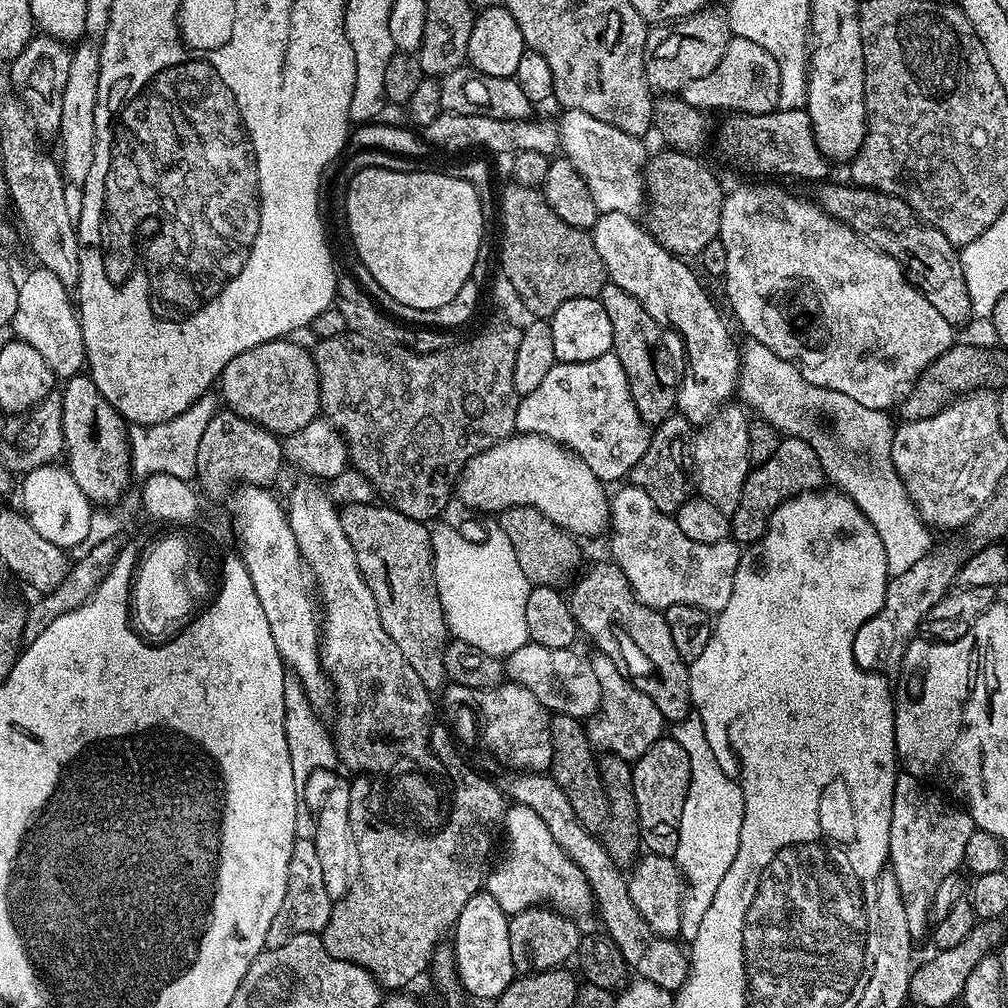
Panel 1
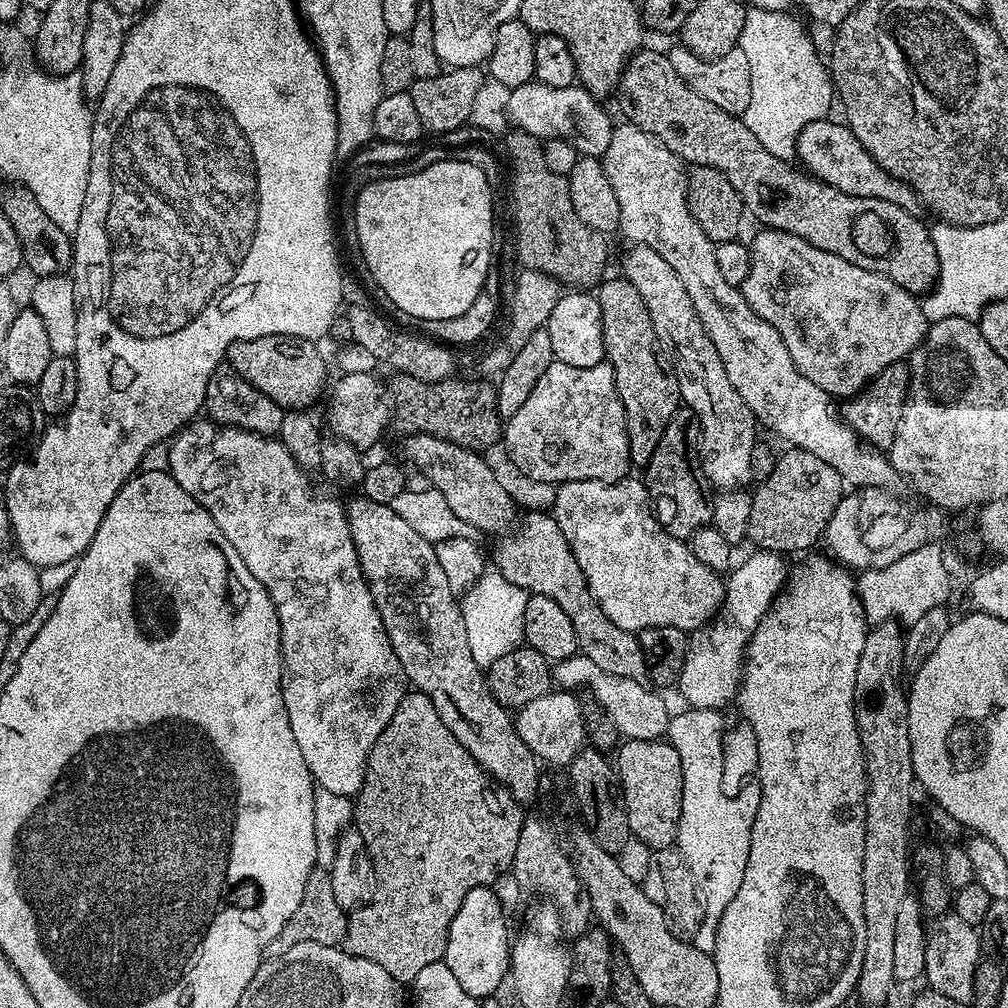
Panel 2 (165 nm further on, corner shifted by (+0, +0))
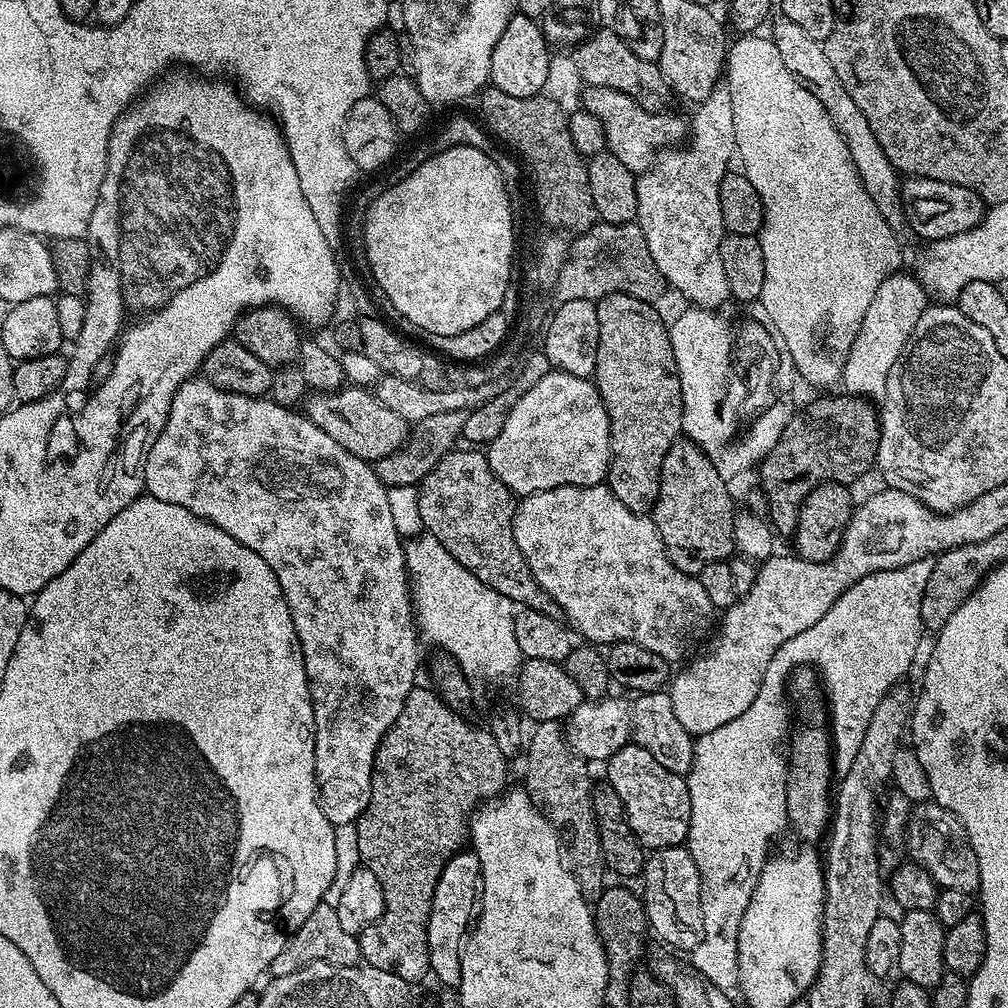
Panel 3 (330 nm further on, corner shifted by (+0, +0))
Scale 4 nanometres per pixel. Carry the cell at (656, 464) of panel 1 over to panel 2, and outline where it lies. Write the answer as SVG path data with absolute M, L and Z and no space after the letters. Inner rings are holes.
M687 406L676 409L666 430L662 430L662 439L654 449L654 458L650 458L646 472L648 498L654 515L671 536L688 542L698 529L711 525L713 497L708 496L709 489L700 465L700 423L694 410Z

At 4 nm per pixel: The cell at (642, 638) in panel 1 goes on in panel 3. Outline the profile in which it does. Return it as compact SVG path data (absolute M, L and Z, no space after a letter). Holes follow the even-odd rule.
M451 450L442 457L418 485L418 509L423 531L434 534L434 538L438 538L438 542L442 542L442 546L446 546L446 550L450 550L450 554L454 554L454 558L458 558L458 562L462 562L462 566L466 566L466 570L474 574L474 578L498 590L498 594L510 598L513 604L556 616L558 609L552 603L550 594L546 594L542 586L538 586L522 550L518 550L518 542L514 542L510 514L516 510L517 497L497 478L494 470L490 470L488 457L483 451L458 451Z

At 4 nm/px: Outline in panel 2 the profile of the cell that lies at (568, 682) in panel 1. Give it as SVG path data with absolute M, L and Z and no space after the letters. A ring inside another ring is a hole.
M582 654L555 661L551 671L553 681L561 689L581 690L580 688L585 688L583 691L593 696L602 706L602 710L606 710L606 714L614 718L614 726L618 726L621 737L629 740L658 740L667 733L670 711L668 712L663 698L660 697L663 695L653 690L647 683L622 678L618 674L610 674L602 670L602 666L590 662L590 658Z

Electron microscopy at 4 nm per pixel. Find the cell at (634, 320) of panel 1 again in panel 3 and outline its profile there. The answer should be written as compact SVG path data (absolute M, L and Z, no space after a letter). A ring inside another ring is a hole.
M612 293L595 301L598 310L598 362L594 383L600 391L602 402L608 411L612 435L612 457L608 467L606 486L630 510L641 514L651 513L658 498L658 486L662 474L662 462L666 462L666 450L675 440L681 439L683 426L682 386L672 343L668 337L670 328L655 312L653 305L626 293Z

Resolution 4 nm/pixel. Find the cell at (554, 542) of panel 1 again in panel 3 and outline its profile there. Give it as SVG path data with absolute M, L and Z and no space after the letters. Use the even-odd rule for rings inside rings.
M343 386L334 392L315 392L303 401L302 411L314 426L326 430L342 450L375 462L403 449L409 437L409 421L387 408L367 387Z

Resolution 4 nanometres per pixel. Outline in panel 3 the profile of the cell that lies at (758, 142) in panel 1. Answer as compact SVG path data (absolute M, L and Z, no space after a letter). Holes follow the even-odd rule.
M925 176L907 177L900 185L900 201L904 203L906 216L911 224L912 220L916 220L913 222L912 228L924 239L924 242L945 240L954 234L962 234L966 230L977 228L984 221L986 211L984 200L978 198L978 194L974 194L974 190L966 190L966 186L954 186L954 182L938 182L934 178Z

